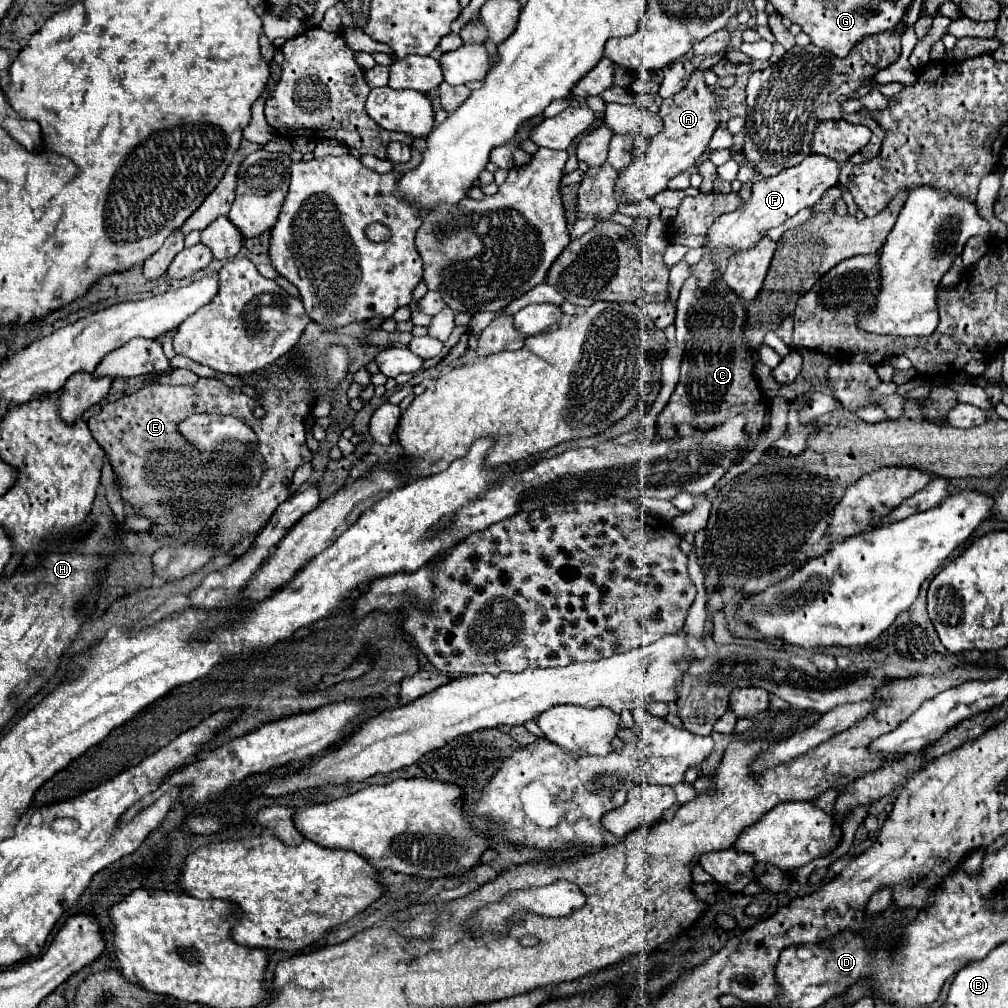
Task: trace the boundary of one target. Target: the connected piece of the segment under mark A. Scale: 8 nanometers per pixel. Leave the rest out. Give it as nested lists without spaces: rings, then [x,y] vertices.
[[[694,71],[690,83],[680,93],[662,101],[658,115],[664,119],[664,129],[650,139],[642,157],[624,167],[616,179],[616,189],[622,191],[628,201],[646,201],[668,189],[668,181],[672,177],[694,167],[718,127],[718,101],[720,97],[714,97],[704,83],[704,71]]]

